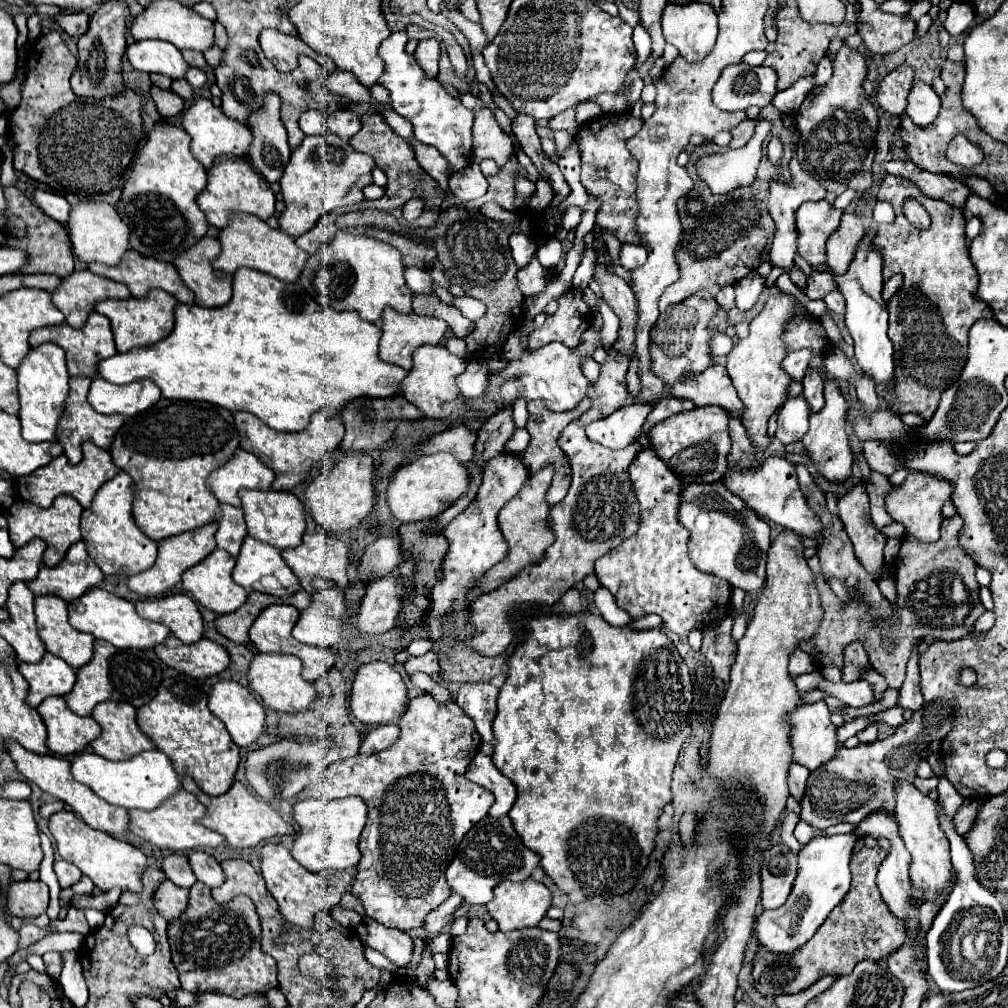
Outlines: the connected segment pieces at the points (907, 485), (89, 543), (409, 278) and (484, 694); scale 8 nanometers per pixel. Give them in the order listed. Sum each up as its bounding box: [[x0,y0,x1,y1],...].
[[885,472,953,542],[81,472,157,576],[405,266,433,294],[457,682,499,742]]

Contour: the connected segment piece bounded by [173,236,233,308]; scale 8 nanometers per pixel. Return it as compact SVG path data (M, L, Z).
M201 238L185 254L177 254L173 266L179 270L183 284L195 294L195 304L215 308L231 300L233 278L211 266L211 260L221 252L217 238Z

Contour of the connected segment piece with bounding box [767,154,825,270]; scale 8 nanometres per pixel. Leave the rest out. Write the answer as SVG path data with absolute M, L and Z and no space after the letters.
M793 154L793 158L791 158L791 162L789 162L789 172L791 172L789 182L777 182L777 180L771 180L771 184L769 184L769 198L767 198L767 210L769 210L769 214L771 214L773 222L775 222L775 238L773 238L773 248L771 248L769 256L771 256L771 264L773 264L773 266L781 266L783 270L789 270L789 268L795 264L793 258L795 258L795 254L797 254L795 210L797 210L805 200L813 200L815 196L825 196L825 190L821 188L821 184L819 184L815 178L811 178L811 176L801 168L801 164L799 164L799 160L795 158L795 154Z

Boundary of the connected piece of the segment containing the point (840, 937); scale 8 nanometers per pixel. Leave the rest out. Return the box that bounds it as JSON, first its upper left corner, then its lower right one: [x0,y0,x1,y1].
[753,838,907,996]

